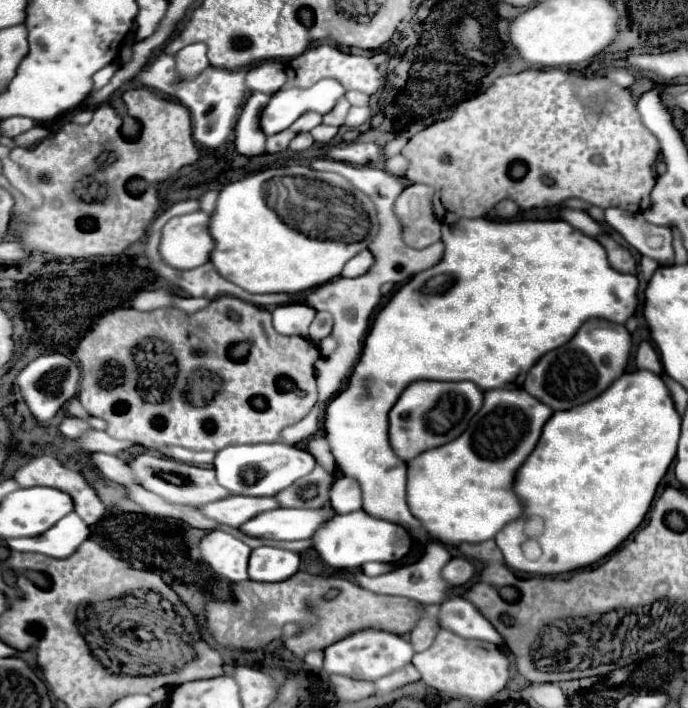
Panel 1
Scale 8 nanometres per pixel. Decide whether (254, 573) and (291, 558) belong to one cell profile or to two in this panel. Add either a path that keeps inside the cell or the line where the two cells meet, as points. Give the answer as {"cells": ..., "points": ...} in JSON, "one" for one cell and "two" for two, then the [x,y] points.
{"cells":"one","points":[[284,568]]}

